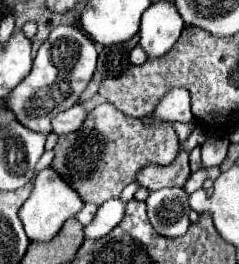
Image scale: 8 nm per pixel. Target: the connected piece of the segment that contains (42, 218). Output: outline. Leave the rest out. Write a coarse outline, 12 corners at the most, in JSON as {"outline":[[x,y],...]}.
{"outline":[[54,168],[20,208],[26,236],[48,242],[84,202]]}

